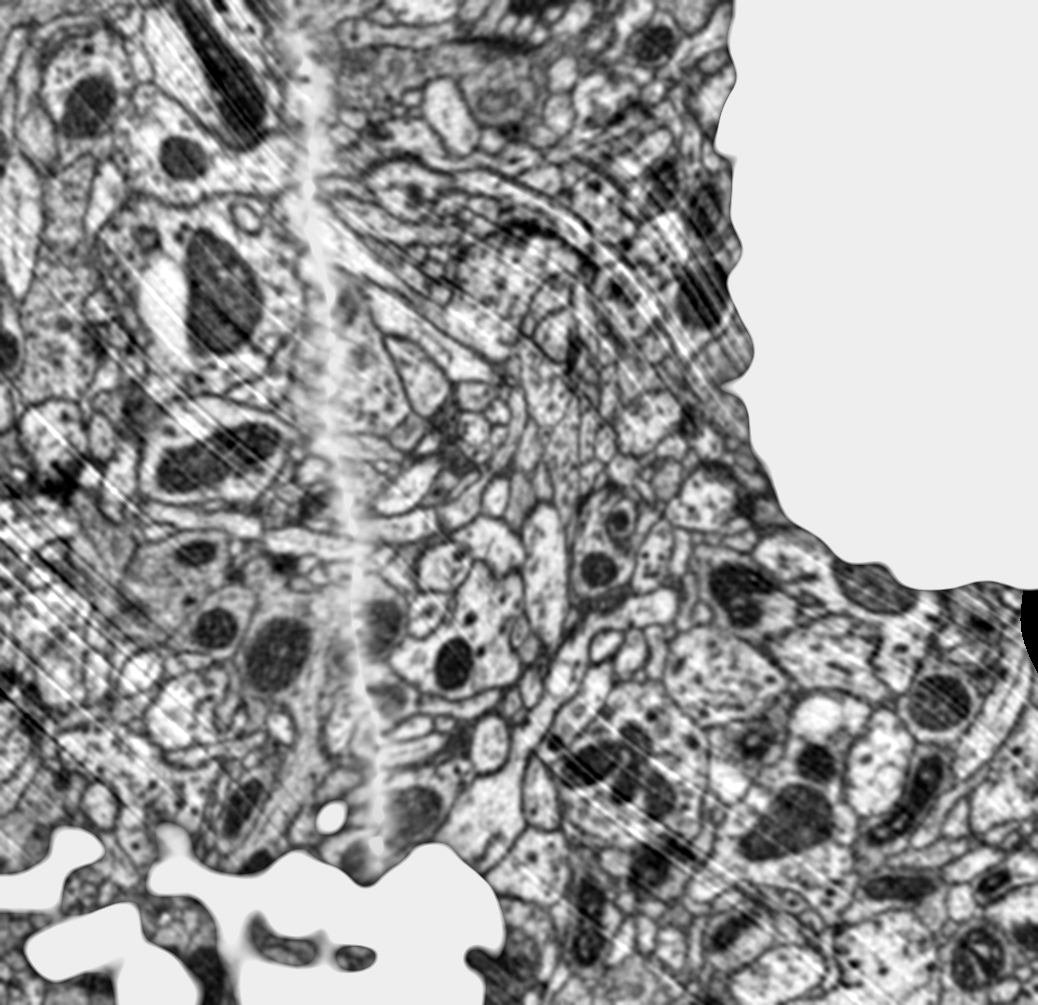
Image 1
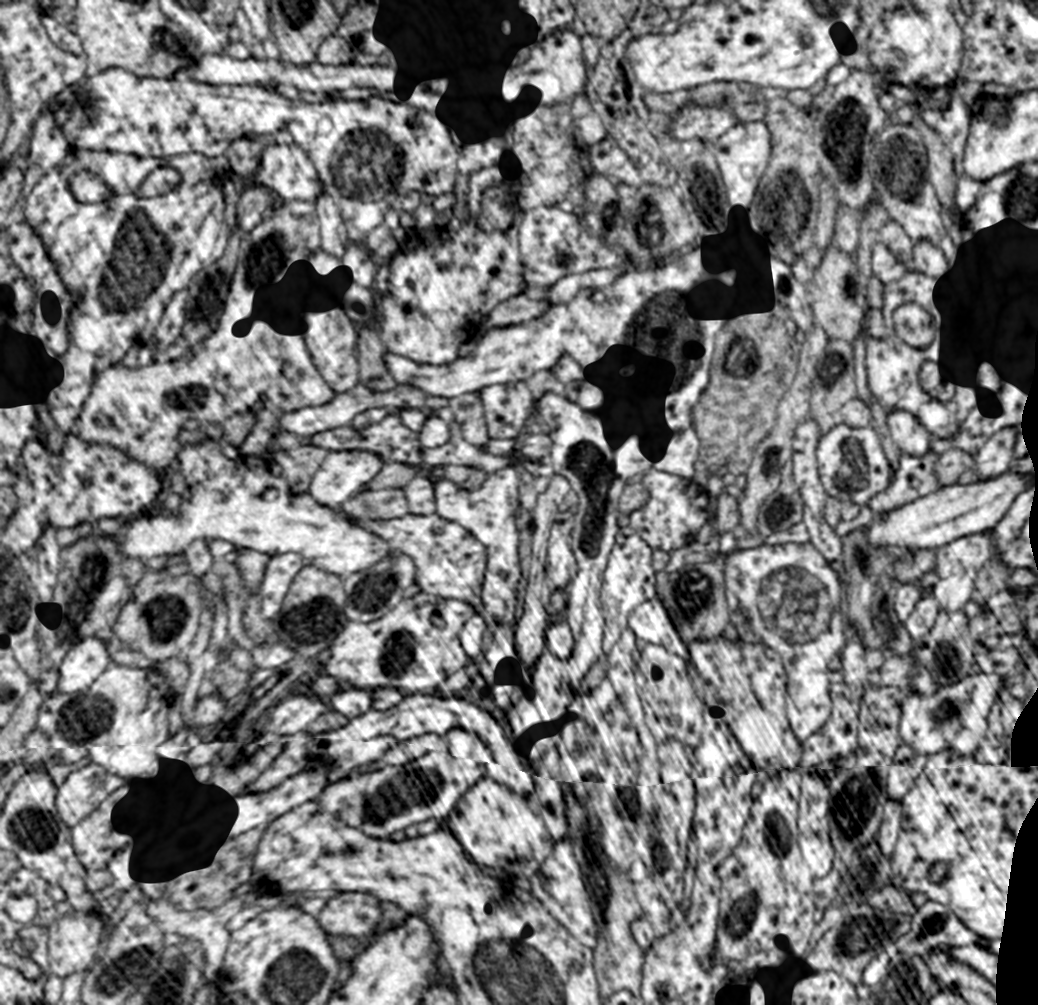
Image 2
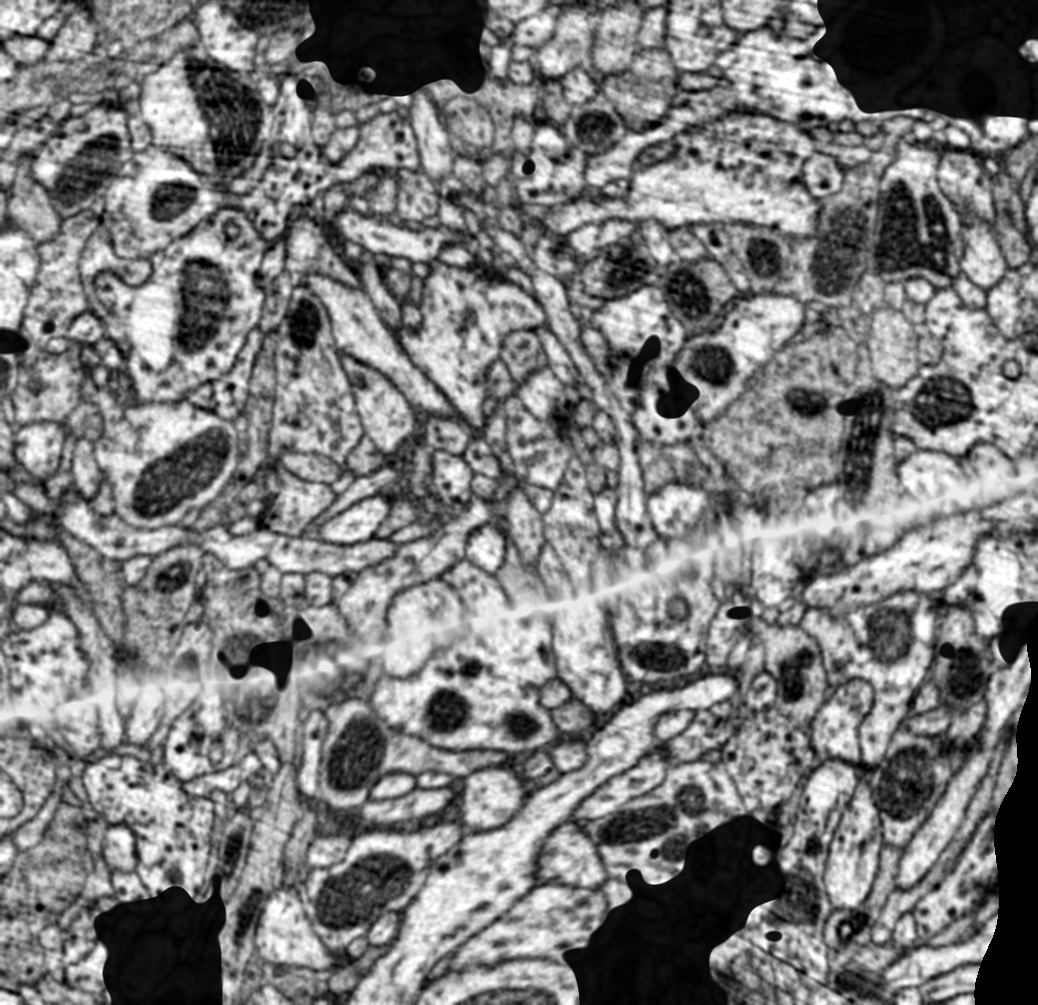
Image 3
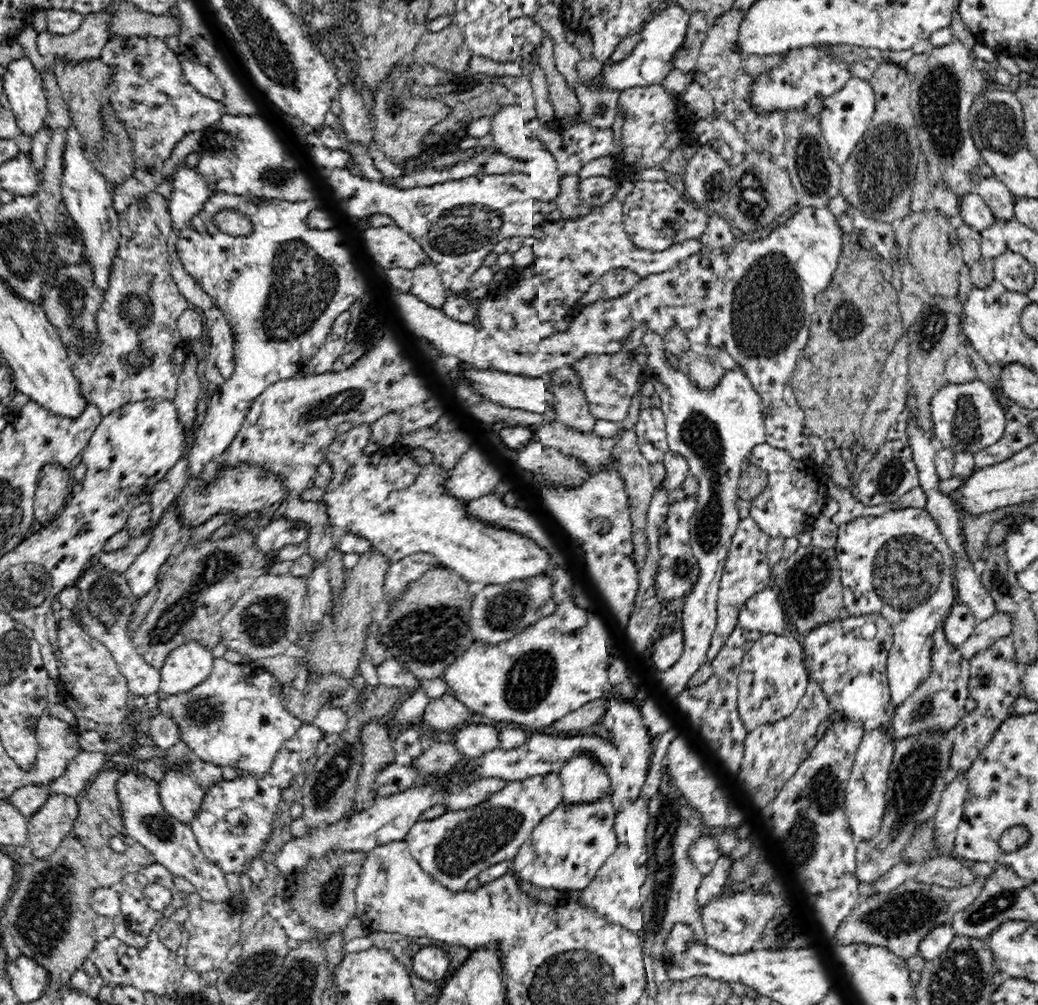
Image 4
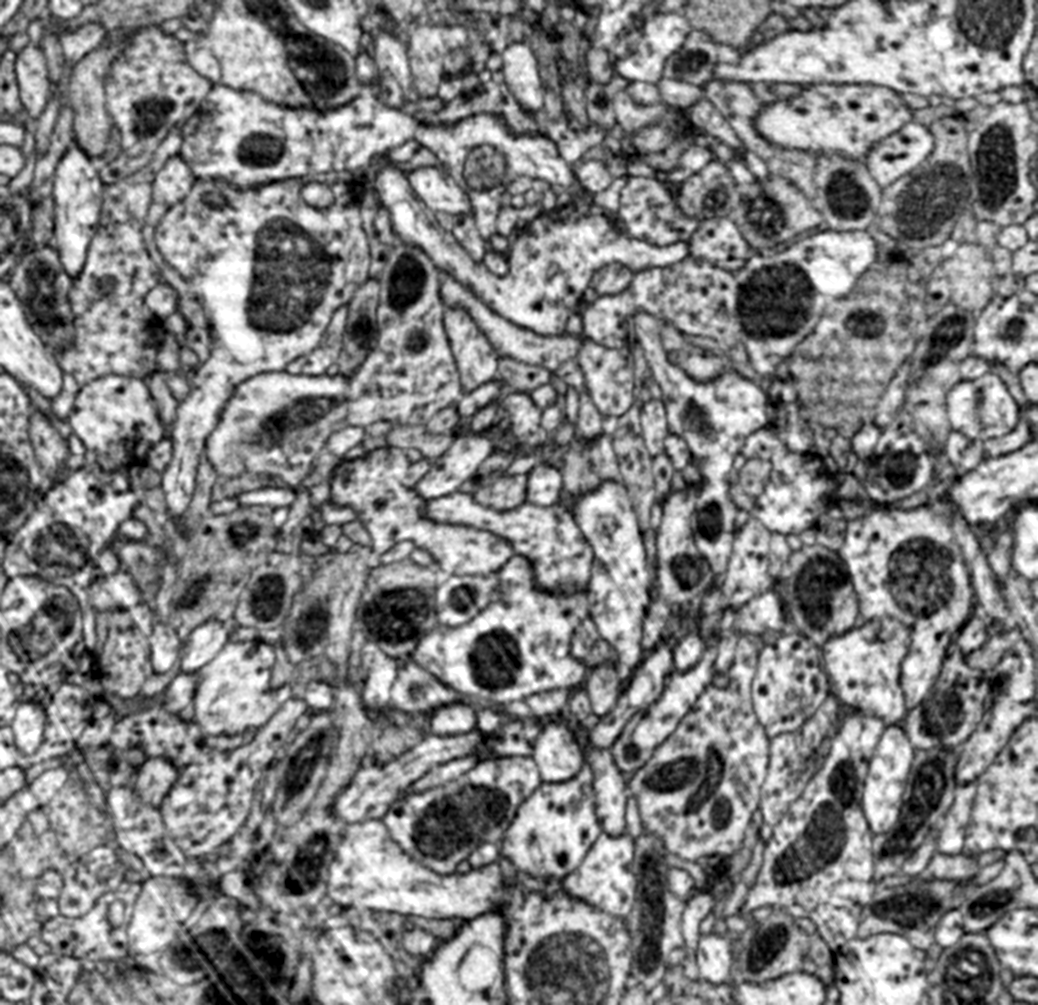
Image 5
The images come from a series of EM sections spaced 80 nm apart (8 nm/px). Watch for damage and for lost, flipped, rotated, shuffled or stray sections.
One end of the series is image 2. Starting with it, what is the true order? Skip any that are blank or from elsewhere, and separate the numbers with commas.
2, 4, 5, 1, 3

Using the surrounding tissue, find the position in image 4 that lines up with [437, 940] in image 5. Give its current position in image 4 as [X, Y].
[447, 960]

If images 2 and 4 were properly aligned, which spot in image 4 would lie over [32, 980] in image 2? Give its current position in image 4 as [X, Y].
[174, 972]

